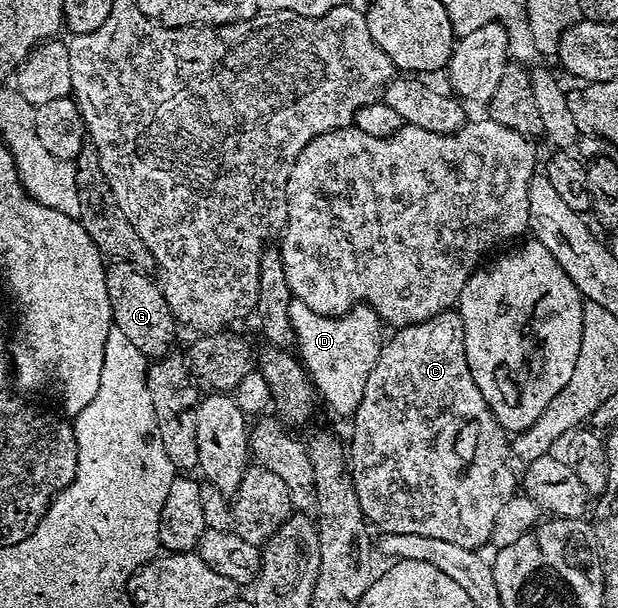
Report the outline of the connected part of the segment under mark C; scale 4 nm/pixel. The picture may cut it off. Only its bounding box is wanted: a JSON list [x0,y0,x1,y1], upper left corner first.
[349,310,517,549]

